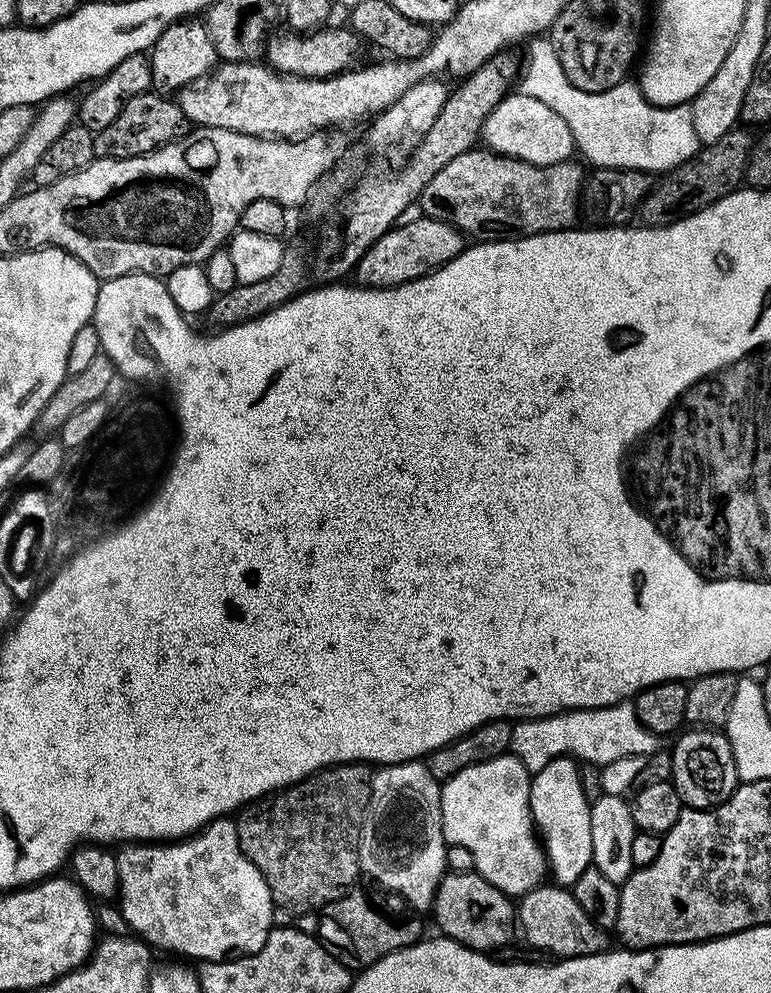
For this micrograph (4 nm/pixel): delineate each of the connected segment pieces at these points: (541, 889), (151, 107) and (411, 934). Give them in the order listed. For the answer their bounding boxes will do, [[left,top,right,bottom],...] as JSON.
[[517,884,609,959],[94,90,189,160],[318,890,425,970]]

